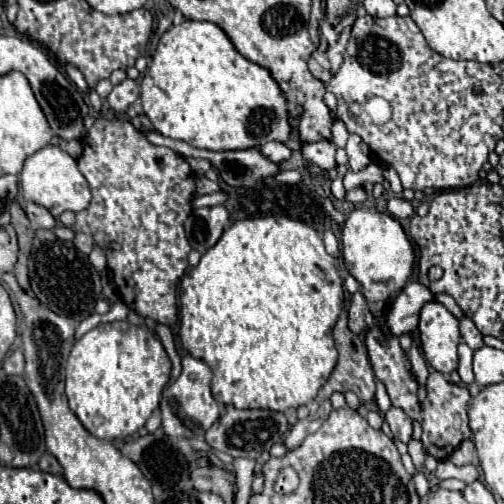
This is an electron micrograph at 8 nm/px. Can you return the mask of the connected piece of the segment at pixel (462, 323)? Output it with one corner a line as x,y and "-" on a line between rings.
469,316
459,318
459,332
461,332
463,342
467,342
473,350
477,350
477,348
483,346
483,336
479,338
479,330
473,324
473,320
469,320

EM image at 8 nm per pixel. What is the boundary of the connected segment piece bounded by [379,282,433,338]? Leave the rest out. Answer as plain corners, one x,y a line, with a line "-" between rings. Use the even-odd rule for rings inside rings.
407,282
399,292
399,296
395,298
385,322
379,324
379,328
387,336
397,336
397,338
405,332
417,330
419,310
423,304
431,300
433,300
433,292
427,286
419,282

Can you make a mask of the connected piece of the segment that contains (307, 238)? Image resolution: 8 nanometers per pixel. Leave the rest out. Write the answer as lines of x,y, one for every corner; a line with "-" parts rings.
261,216
261,218
245,218
245,220
233,222
223,232
219,242
201,256
199,264
195,268
191,268
191,272
187,270
185,278
181,280
180,289
179,337
181,344
183,348
189,350
189,354
193,358
201,358
213,370
211,390
213,390
213,398
219,404
233,404
235,408
269,408
269,410
285,412
287,408
297,408
297,406
309,404
317,396
319,388
327,382
329,374
333,372
335,362
337,362
337,350
335,350
335,344
331,338
331,330
333,330
333,326
339,318
339,312
343,308
343,282
335,268
335,258
325,252
319,232
315,228
307,226
305,222
293,220
287,216

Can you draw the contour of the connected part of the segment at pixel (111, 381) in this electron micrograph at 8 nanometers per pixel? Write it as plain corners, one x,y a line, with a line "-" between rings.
127,320
109,322
89,330
71,348
65,394
75,416
95,438
127,438
159,408
169,376
171,360
153,332

